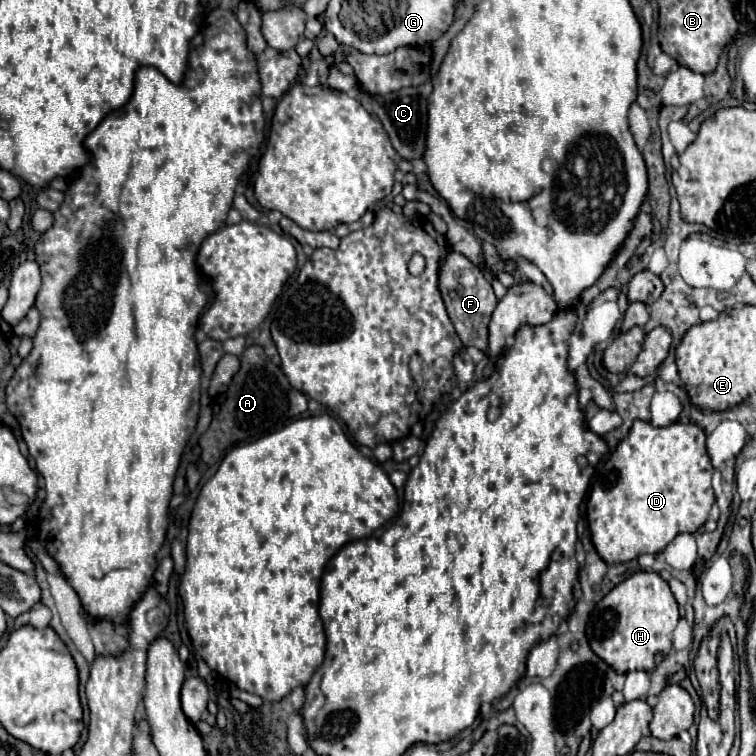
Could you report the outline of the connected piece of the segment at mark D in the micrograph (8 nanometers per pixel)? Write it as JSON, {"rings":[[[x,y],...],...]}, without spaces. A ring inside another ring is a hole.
{"rings":[[[636,420],[630,428],[630,434],[618,444],[604,464],[600,478],[594,478],[588,496],[588,528],[600,558],[608,564],[630,562],[640,554],[662,552],[682,532],[696,532],[708,520],[710,508],[714,504],[712,472],[714,468],[706,454],[706,434],[700,426],[692,422],[676,422],[656,428],[650,422]]]}

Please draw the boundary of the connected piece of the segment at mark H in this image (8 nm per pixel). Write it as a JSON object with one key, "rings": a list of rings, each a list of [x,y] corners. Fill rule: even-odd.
{"rings":[[[636,572],[606,594],[588,620],[590,648],[618,674],[628,670],[654,670],[656,662],[672,648],[672,632],[678,624],[678,602],[668,582],[658,572]]]}

